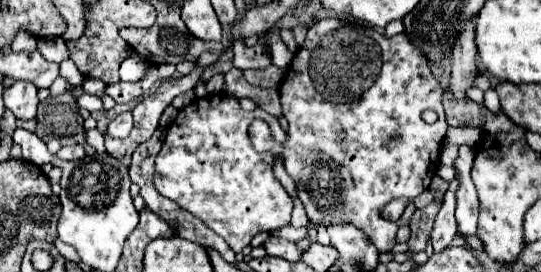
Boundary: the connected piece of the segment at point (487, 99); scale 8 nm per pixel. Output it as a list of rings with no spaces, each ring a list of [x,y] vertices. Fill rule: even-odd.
[[[488,89],[484,93],[484,105],[494,113],[497,113],[501,110],[499,96],[494,89]]]

